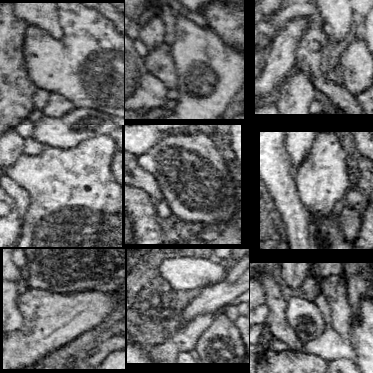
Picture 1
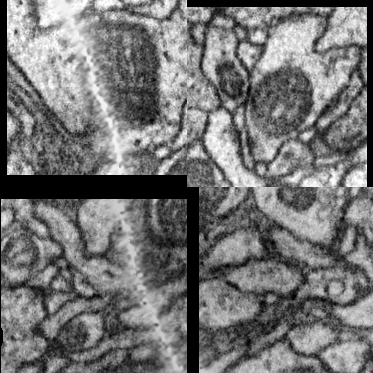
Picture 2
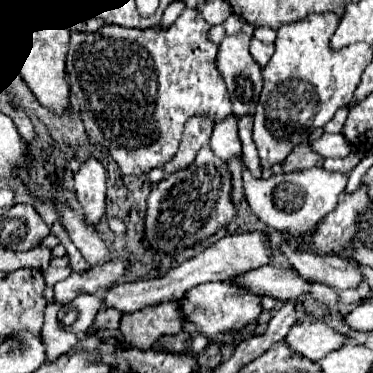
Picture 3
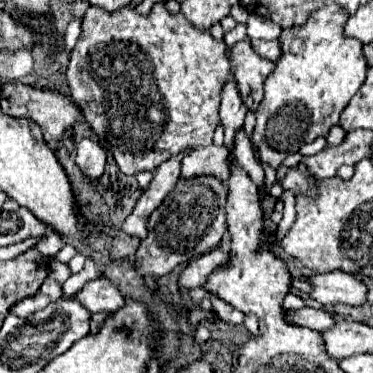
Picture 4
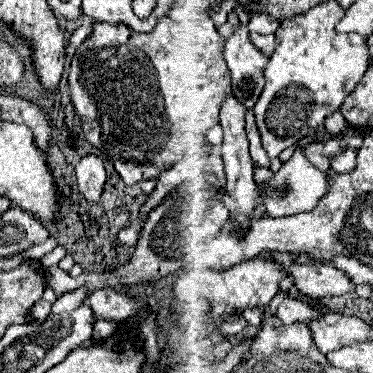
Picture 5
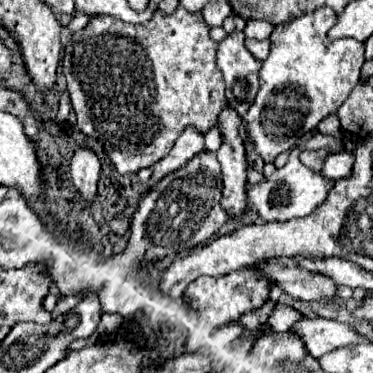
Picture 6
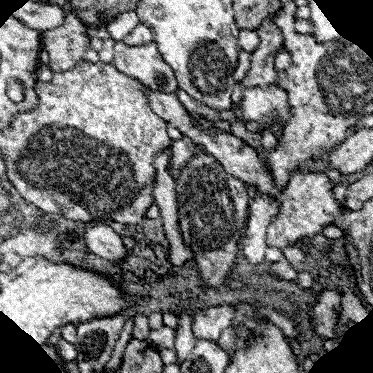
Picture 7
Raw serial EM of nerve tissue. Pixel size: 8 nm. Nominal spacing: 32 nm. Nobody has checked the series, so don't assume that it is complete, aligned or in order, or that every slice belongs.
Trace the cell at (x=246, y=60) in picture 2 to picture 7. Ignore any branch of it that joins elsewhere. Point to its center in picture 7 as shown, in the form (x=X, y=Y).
(x=140, y=35)

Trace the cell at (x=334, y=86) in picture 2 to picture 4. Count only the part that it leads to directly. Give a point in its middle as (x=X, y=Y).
(x=320, y=70)

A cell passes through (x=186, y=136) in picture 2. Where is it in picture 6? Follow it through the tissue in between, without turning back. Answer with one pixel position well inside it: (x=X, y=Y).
(x=186, y=146)

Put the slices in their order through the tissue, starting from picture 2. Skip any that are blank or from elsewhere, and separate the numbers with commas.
2, 1, 3, 6, 5, 7, 4

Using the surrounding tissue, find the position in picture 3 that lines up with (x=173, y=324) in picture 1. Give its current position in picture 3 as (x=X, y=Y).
(x=38, y=183)

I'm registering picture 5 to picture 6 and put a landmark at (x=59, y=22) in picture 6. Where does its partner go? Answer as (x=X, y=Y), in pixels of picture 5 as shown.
(x=64, y=33)

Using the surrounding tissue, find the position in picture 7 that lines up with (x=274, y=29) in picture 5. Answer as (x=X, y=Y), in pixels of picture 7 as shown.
(x=135, y=21)

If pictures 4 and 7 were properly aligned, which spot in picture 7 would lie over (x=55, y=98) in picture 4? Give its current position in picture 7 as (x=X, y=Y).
(x=32, y=224)

